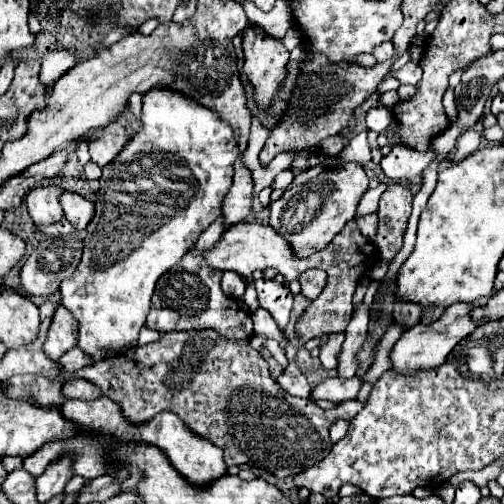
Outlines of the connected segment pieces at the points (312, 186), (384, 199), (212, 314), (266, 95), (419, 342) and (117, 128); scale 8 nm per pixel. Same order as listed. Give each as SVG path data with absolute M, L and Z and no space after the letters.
M344 163L336 169L328 169L302 185L290 187L278 201L270 203L270 225L292 245L298 257L310 257L324 249L342 227L354 219L356 207L368 191L368 183L360 163Z
M398 183L388 185L380 197L378 209L378 233L374 243L382 255L382 259L392 261L396 253L402 249L402 235L408 225L408 217L412 211L412 193L410 189Z
M216 219L210 229L206 229L196 245L186 253L180 265L174 269L166 271L158 283L156 291L152 295L152 307L146 317L146 327L160 331L160 333L170 333L170 331L192 331L192 329L214 329L222 337L230 337L232 341L242 341L252 337L252 319L250 313L236 307L230 307L230 297L224 295L220 287L222 271L206 265L204 253L214 249L214 245L220 241L224 233L222 219Z
M246 29L242 33L244 47L244 75L254 87L254 101L260 109L272 105L278 95L288 71L288 51L286 47L270 35L264 35L262 29Z
M482 297L474 303L454 303L454 305L446 307L444 315L440 319L436 319L434 323L430 323L430 325L418 323L418 325L414 325L414 329L404 331L388 355L392 371L398 371L402 375L414 375L418 371L428 371L428 369L440 367L446 361L446 357L450 355L450 351L456 347L456 343L462 341L466 335L470 335L478 327L478 325L474 325L474 321L470 321L470 307L484 305L484 303L486 303L486 297Z
M126 109L122 113L122 117L118 117L108 127L92 131L88 135L92 161L98 167L110 165L110 161L114 161L114 157L118 157L118 153L126 147L126 141L130 141L130 137L134 137L134 133L138 133L138 129L140 129L140 121L136 121L136 117Z

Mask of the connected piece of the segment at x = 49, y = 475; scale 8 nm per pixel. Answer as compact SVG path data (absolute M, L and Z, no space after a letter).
M62 457L56 463L52 463L42 477L36 479L36 497L40 503L50 501L52 497L60 495L64 491L64 485L70 481L74 473L70 471L70 457Z

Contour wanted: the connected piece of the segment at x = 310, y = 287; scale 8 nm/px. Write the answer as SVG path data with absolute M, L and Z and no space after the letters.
M322 269L304 271L298 281L300 281L300 285L302 285L302 295L304 295L306 299L314 301L314 299L322 293L322 289L324 289L324 285L326 285L326 271L322 271Z

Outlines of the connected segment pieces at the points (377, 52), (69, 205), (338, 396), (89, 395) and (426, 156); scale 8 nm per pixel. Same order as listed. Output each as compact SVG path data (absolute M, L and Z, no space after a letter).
M388 41L388 43L378 45L378 49L374 49L374 57L376 61L388 61L390 57L394 57L394 43Z
M66 191L60 195L60 205L64 209L64 217L78 229L86 229L86 225L92 221L94 217L94 203L84 199L82 195L78 193L72 193L72 191Z
M326 377L322 383L318 383L312 389L310 399L312 401L326 399L326 401L332 401L332 403L342 403L346 399L356 399L360 385L362 385L362 381L358 377L352 377L352 379Z
M64 379L62 381L62 393L66 397L78 397L78 399L98 399L102 393L90 385L90 381L82 379Z
M394 145L392 151L382 157L380 167L392 181L402 181L402 177L414 181L432 161L434 161L432 151L420 153L406 145Z

